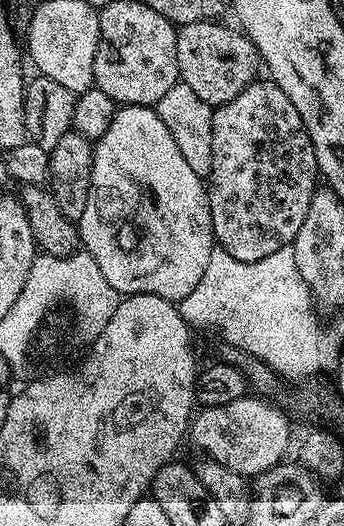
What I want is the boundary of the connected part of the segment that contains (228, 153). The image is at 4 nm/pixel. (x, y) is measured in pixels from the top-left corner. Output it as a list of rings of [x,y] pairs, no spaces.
[[[255,79],[235,99],[213,110],[211,137],[212,163],[206,186],[217,246],[240,262],[256,262],[291,244],[307,214],[318,179],[315,151],[292,101],[274,81]]]

